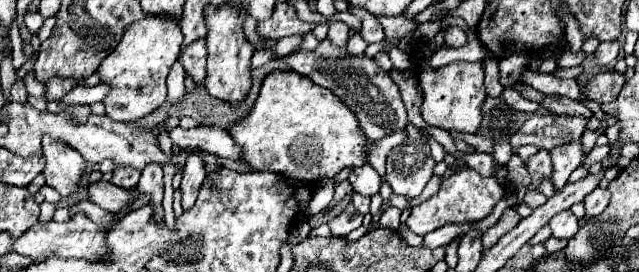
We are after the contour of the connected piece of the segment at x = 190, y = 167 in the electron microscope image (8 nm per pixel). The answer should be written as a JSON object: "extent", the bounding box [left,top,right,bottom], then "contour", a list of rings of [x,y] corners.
{"extent":[181,154,205,210],"contour":[[[191,154],[187,160],[187,166],[185,166],[185,172],[183,172],[183,180],[181,180],[181,206],[183,206],[183,210],[193,208],[203,180],[205,180],[205,164],[197,154]]]}

